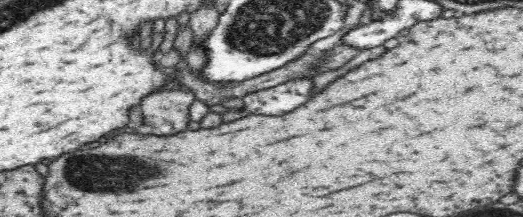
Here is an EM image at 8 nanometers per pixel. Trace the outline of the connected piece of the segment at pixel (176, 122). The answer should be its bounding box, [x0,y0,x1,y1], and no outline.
[135,88,195,135]

